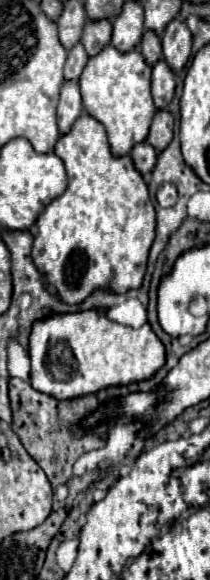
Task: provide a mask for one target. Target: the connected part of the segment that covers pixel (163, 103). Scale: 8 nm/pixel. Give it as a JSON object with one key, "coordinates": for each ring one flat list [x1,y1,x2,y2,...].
{"coordinates":[[160,60,154,68,152,68,152,96,154,96,154,104,158,110,168,108,168,104,174,98,174,74,172,70,166,66,164,60]]}

